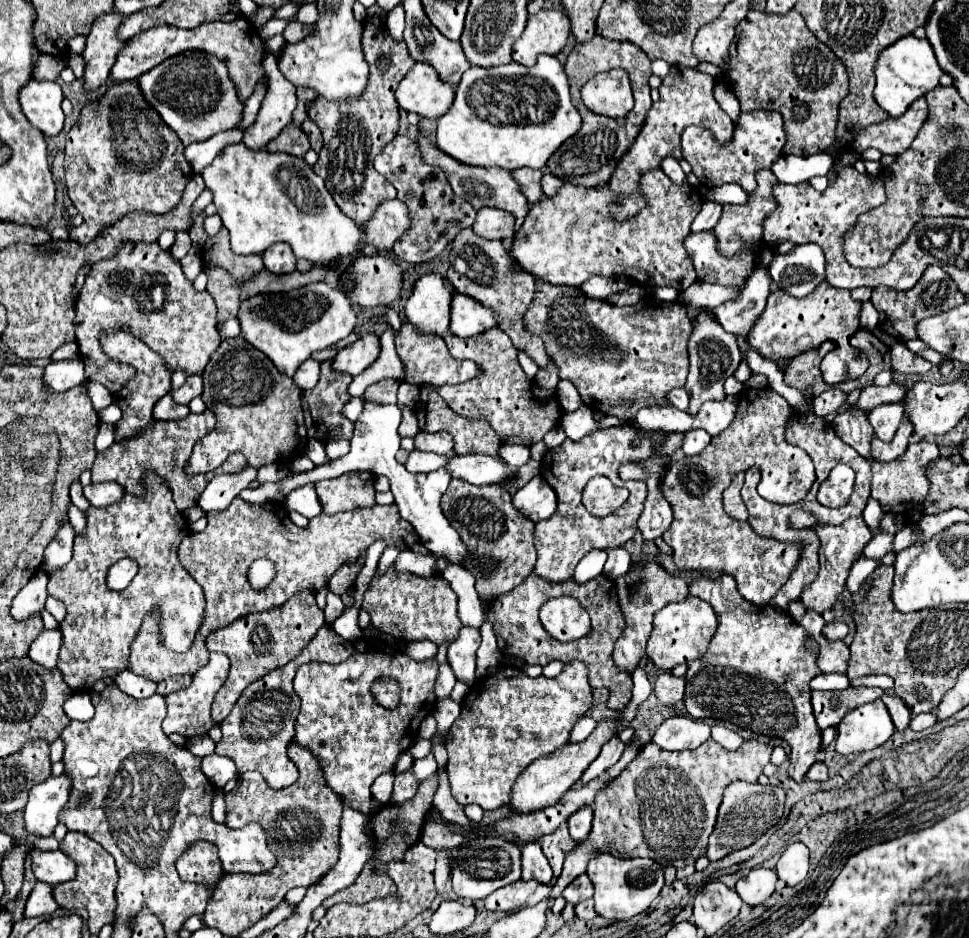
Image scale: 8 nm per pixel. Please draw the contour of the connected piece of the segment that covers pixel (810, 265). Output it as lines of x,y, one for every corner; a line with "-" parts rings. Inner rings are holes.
800,244
788,254
776,254
770,262
770,276
780,290
792,296
810,294
824,276
824,252
816,244

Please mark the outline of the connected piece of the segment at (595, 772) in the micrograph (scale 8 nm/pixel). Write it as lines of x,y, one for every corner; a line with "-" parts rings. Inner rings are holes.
612,736
612,738
602,746
602,752
598,754
598,758
588,766
588,770
586,770
584,776
580,778
580,784
588,784
592,778
604,776
606,770
620,760
624,748
626,748
626,744
624,744
618,736

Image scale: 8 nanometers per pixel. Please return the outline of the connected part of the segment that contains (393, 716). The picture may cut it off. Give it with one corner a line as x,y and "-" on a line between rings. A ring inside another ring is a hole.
376,636
356,640
354,654
342,664
302,664
294,678
294,690
300,696
300,714
296,718
292,742
308,748
318,758
328,788
350,808
370,814
372,782
380,774
394,770
398,756
406,752
418,736
420,722
434,710
436,676
436,658
416,662
404,650
-
386,674
398,678
402,686
402,700
394,712
378,708
370,696
370,684

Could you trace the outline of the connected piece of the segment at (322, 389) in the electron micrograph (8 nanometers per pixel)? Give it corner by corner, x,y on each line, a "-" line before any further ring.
330,360
322,362
322,374
320,374
318,384
312,390
302,392
302,408
304,408
308,438
320,440
320,442
330,442
330,440
338,440
338,438
350,440
350,436
354,432
354,424
340,414
342,406
350,400
350,396
348,396
348,384
350,382
352,382
352,376
334,372
330,368

